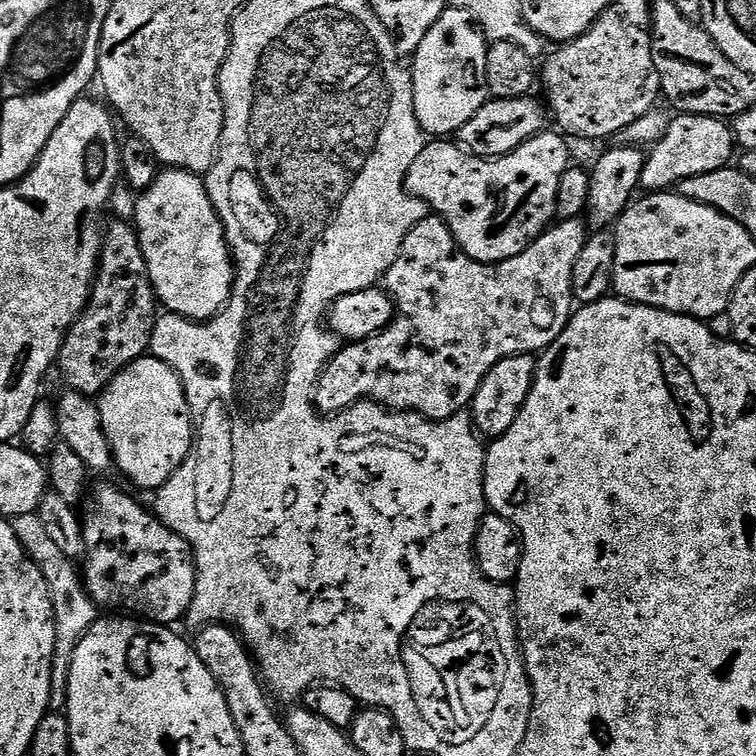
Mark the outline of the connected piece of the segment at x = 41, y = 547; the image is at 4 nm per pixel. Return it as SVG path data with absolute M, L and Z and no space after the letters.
M36 512L11 517L10 523L24 552L42 570L52 595L54 618L56 619L56 653L52 659L52 689L50 705L53 709L64 710L68 706L68 683L70 682L70 662L78 642L94 626L98 619L98 605L84 587L84 577L77 561L70 559L51 539L42 518Z

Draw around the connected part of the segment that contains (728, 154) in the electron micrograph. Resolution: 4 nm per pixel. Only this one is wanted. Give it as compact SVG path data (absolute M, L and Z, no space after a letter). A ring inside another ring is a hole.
M677 115L670 120L669 128L661 140L651 145L640 175L640 188L649 193L663 192L675 189L686 178L710 174L710 170L722 170L733 163L732 151L737 151L737 148L736 137L732 135L727 119Z

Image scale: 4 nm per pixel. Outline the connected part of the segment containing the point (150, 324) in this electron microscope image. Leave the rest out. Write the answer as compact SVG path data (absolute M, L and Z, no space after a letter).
M113 219L104 233L104 246L100 249L100 266L96 270L96 281L84 313L74 322L60 347L58 372L64 375L69 389L81 392L83 396L99 397L108 383L130 362L149 351L148 343L158 319L156 291L152 289L146 258L142 254L140 238L133 225Z

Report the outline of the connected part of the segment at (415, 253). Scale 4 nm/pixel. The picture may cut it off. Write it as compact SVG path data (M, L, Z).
M430 214L425 220L418 222L418 226L410 230L410 234L406 234L402 242L402 250L398 250L398 258L394 258L394 266L390 266L390 270L382 281L388 295L396 303L396 317L377 336L368 336L364 340L345 343L340 351L334 353L328 364L320 371L320 377L314 389L314 403L317 409L324 414L335 414L344 411L352 404L359 404L361 400L375 400L377 404L383 404L397 412L416 412L419 416L425 416L427 420L445 420L465 411L471 405L482 378L486 378L486 374L490 374L490 370L498 366L502 358L517 356L523 352L539 354L555 342L558 334L562 334L562 330L568 325L574 311L572 294L574 262L578 262L578 254L582 254L582 246L586 246L589 235L589 229L583 219L560 220L545 228L544 233L529 248L522 250L522 254L497 264L483 264L461 252L444 219L441 216Z

